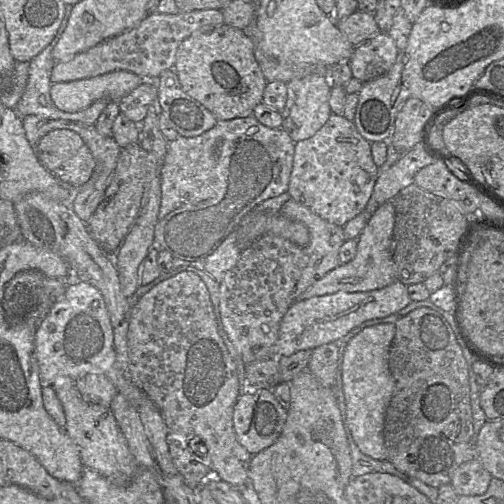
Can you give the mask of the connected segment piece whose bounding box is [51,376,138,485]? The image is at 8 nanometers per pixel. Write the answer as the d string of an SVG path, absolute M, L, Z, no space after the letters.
M58 377L51 385L60 400L65 417L65 431L78 447L84 467L95 470L108 480L123 485L136 473L138 465L110 407L85 401L76 387L76 379Z

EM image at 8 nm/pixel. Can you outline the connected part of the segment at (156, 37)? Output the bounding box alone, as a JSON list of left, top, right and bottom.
[51,9,224,83]

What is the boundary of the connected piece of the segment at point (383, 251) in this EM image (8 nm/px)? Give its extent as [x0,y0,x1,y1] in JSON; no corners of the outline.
[297,201,396,300]

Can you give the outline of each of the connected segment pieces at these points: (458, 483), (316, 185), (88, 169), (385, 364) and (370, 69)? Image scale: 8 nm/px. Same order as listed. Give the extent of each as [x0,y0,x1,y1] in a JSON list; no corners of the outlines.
[[450,458,492,496],[287,113,380,227],[35,129,95,187],[342,324,395,460],[349,32,399,83]]

